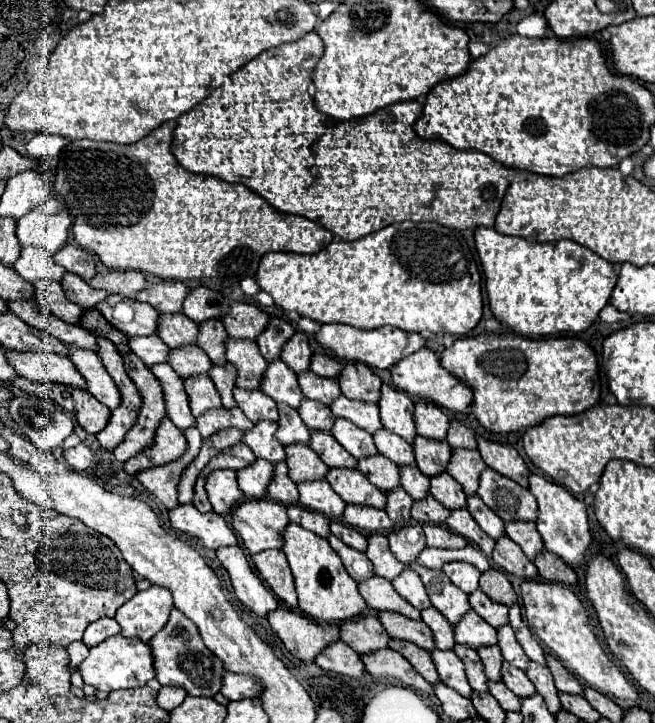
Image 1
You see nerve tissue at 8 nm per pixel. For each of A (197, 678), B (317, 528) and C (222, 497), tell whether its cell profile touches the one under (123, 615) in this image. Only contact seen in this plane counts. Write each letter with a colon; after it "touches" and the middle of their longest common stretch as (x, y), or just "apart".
A: touches (162, 626)
B: apart
C: apart

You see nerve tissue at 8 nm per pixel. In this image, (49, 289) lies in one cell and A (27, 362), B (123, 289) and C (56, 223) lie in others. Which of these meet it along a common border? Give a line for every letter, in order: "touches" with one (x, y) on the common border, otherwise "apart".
A: apart
B: apart
C: apart

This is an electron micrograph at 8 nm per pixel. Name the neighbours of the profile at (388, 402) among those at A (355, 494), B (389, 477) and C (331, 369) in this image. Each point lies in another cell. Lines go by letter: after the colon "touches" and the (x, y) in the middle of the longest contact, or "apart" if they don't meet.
A: apart
B: apart
C: apart

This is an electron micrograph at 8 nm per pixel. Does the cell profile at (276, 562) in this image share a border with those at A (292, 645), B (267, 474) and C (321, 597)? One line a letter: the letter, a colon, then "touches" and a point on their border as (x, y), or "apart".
A: touches (289, 607)
B: apart
C: touches (292, 577)

